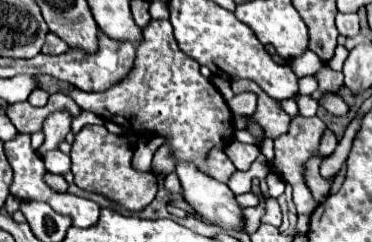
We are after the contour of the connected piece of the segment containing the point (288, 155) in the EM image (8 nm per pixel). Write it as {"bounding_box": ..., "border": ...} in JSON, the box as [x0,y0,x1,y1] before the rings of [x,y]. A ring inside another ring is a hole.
{"bounding_box":[271,115,327,215],"border":[[[313,115],[313,117],[295,116],[291,120],[288,131],[275,141],[275,157],[271,161],[271,171],[293,187],[293,199],[295,199],[295,207],[297,207],[299,215],[311,215],[315,211],[315,207],[319,205],[313,199],[313,195],[305,183],[305,163],[311,157],[315,157],[317,145],[321,141],[321,135],[325,133],[325,129],[327,129],[325,123],[317,115]]]}

